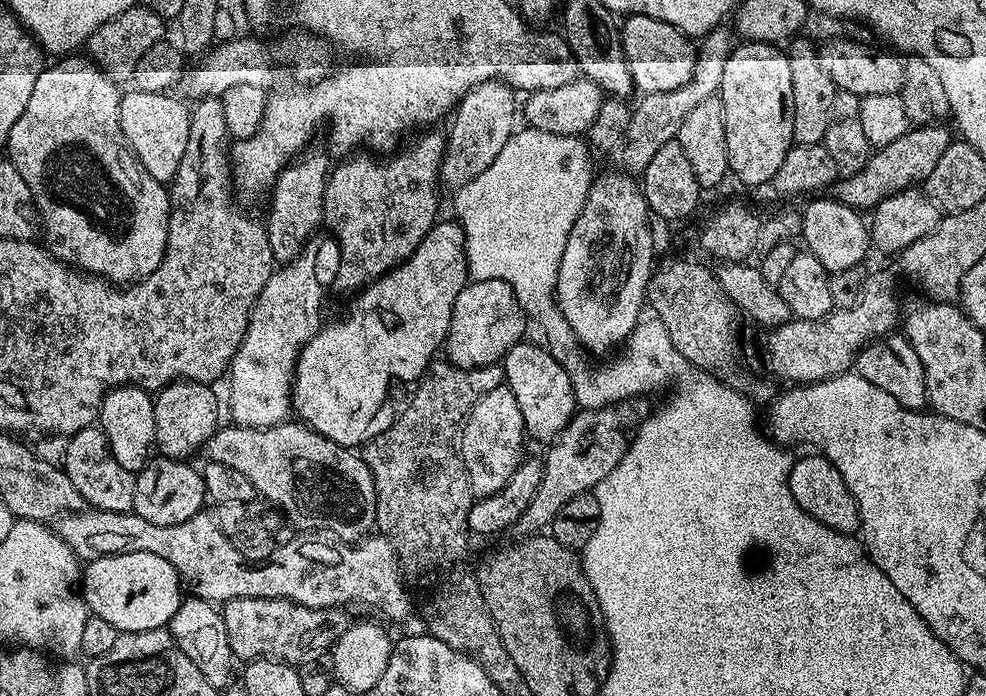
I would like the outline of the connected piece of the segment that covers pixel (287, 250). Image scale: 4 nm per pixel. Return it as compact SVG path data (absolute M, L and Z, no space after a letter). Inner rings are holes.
M307 152L282 169L280 177L270 189L272 201L268 204L266 227L272 259L276 262L297 260L317 235L316 227L324 224L324 187L328 185L330 163L320 152Z

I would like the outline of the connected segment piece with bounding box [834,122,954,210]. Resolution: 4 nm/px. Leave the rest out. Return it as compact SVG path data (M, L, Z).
M940 122L921 124L902 134L902 138L894 138L894 142L873 151L862 170L851 173L847 178L837 179L834 185L835 199L857 210L872 210L896 192L923 185L930 174L934 174L938 158L942 158L942 154L946 154L948 147L954 143L953 133L948 133L944 127Z

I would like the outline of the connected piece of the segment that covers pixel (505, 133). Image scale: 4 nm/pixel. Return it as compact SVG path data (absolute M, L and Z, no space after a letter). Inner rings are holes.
M487 80L474 86L460 99L451 117L452 129L447 129L446 132L444 161L440 167L440 179L447 187L449 184L449 189L466 186L471 180L478 178L478 174L482 174L482 170L486 170L490 162L498 158L498 154L502 154L502 146L506 146L506 142L518 128L516 96L514 89L504 81Z

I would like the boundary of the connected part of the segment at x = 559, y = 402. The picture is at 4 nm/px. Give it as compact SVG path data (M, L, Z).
M518 343L505 354L504 378L514 398L518 398L525 433L531 439L533 436L536 440L552 442L578 411L574 386L568 371L548 353L547 347L528 343Z

